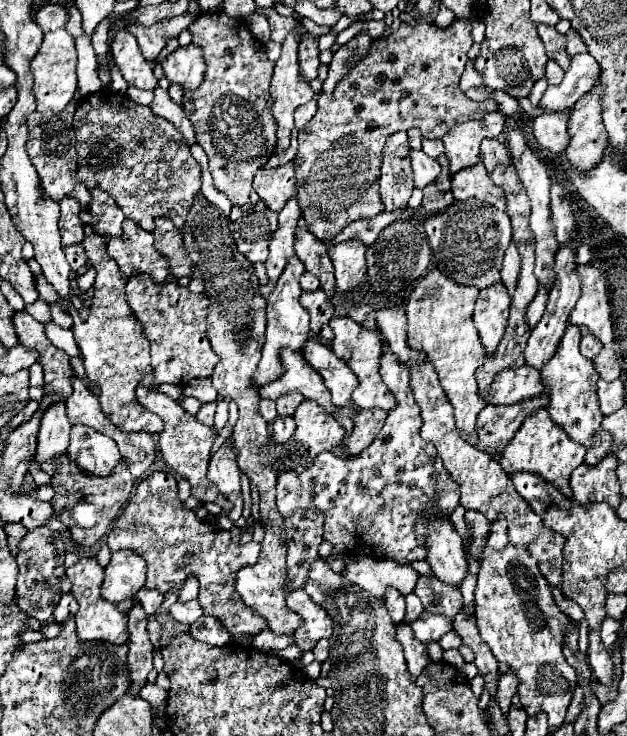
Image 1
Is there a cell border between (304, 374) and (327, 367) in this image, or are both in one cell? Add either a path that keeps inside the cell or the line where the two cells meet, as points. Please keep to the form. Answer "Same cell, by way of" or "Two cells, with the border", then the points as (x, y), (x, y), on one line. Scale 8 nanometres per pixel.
Two cells, with the border (303, 347), (303, 354), (307, 362), (321, 374), (327, 388), (330, 390), (333, 404), (339, 408), (346, 408), (348, 411), (356, 411)

